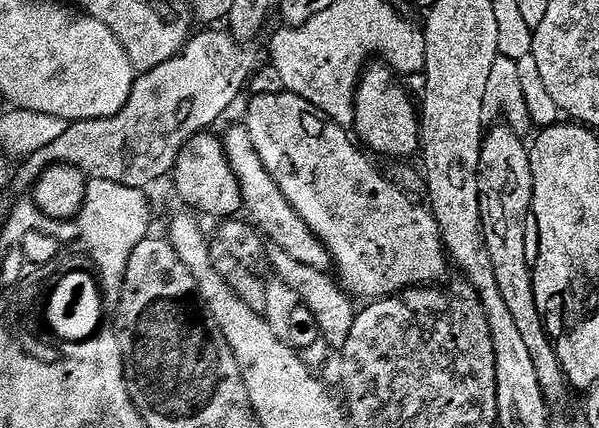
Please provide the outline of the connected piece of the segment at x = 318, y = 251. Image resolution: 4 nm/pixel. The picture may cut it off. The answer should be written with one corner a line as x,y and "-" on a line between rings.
247,124
232,125
228,134
222,137
225,153
229,159
229,165
233,168
234,175
241,185
242,199
247,216
256,228
263,234
271,244
280,245
286,255
298,259
298,263
306,263
306,267
314,267
314,271
328,273
333,268
332,257
328,249
315,235
306,227
302,215
294,211
274,181
263,166
262,159
255,153
255,147
251,143
251,135

